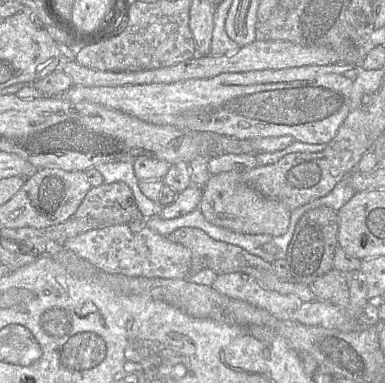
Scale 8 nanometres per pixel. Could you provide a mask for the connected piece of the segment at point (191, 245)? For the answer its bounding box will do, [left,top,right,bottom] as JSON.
[167,228,317,302]

